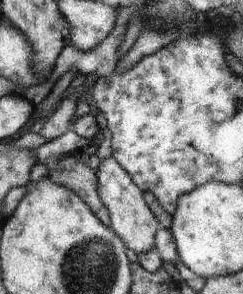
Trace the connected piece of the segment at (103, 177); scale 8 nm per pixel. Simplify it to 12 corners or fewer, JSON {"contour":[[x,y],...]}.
{"contour":[[115,158],[101,161],[99,196],[109,228],[137,255],[159,224]]}

